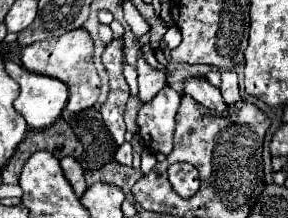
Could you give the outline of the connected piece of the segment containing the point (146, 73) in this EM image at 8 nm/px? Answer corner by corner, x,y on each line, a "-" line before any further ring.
141,54
137,62
137,72
139,72
139,98
143,102
149,102
163,86
167,86
167,74
163,70
155,70
149,64
145,64

